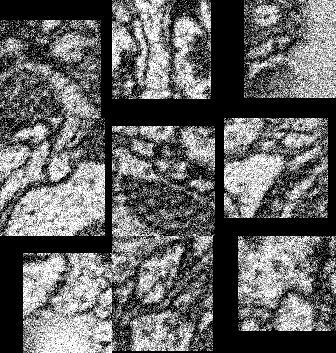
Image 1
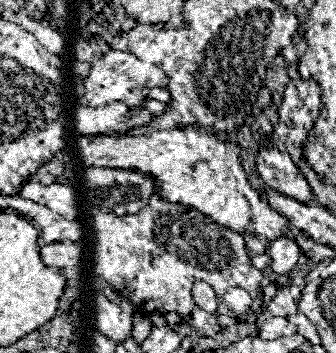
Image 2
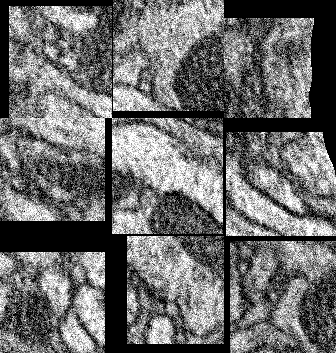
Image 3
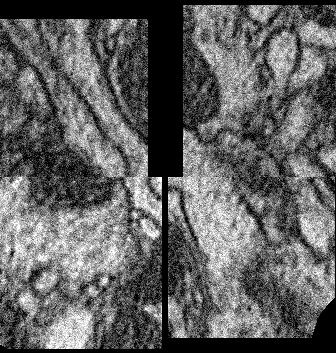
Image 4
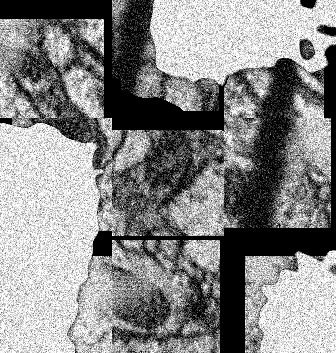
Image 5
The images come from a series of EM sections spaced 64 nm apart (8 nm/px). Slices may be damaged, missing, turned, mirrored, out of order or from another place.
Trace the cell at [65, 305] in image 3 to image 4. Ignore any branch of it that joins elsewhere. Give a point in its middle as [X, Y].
[294, 130]

